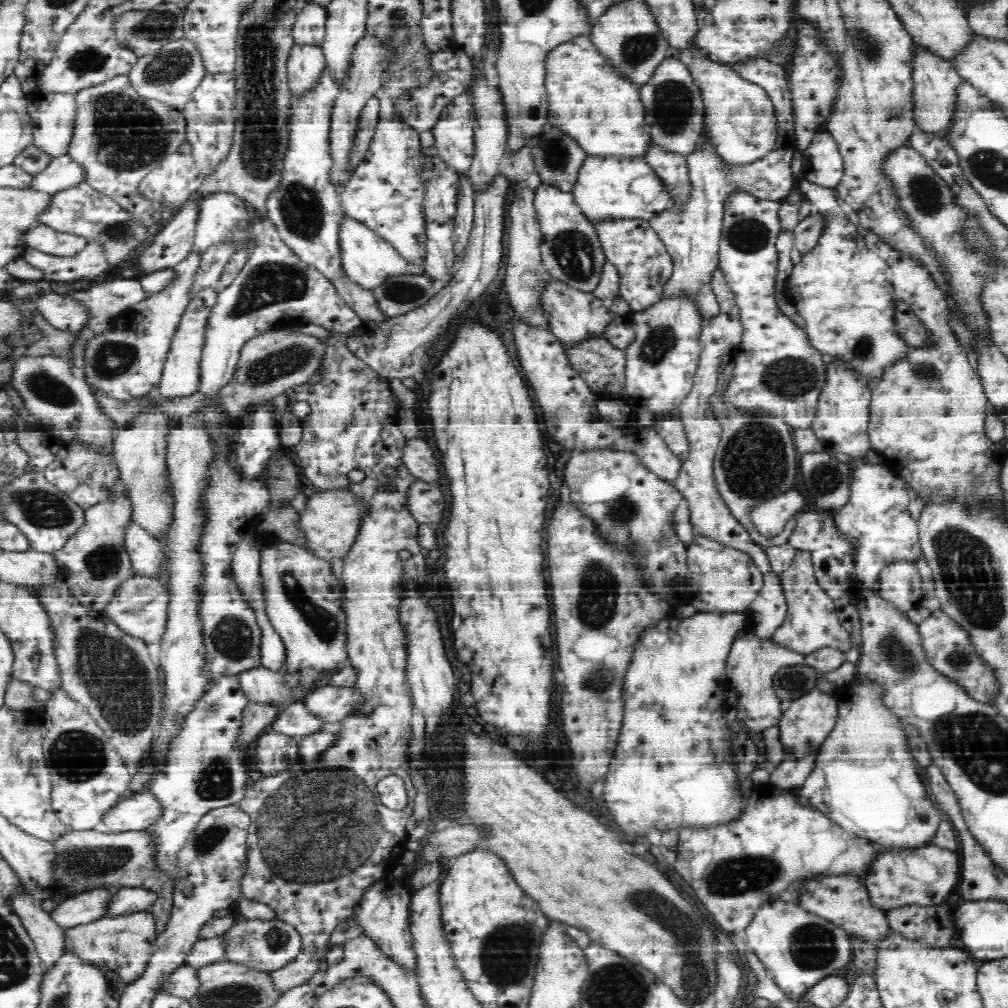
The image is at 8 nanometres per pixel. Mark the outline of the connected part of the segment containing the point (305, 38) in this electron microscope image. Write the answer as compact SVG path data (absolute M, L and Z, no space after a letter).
M302 4L293 24L293 39L298 46L321 48L326 36L328 11L318 5Z

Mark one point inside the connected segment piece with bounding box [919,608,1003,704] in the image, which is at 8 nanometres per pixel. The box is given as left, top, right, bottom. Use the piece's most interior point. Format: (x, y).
(949, 647)

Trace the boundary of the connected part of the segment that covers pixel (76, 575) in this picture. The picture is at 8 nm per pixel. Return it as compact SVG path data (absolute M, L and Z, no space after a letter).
M114 491L105 501L86 508L84 526L62 550L54 553L63 582L80 605L104 612L120 586L136 575L126 546L128 526L134 522L132 510L134 505L127 491Z

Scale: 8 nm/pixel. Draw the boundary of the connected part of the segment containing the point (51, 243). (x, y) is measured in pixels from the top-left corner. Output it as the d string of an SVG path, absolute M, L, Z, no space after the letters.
M40 222L29 228L23 240L26 246L36 248L46 254L67 257L80 252L88 244L85 238L54 230Z

